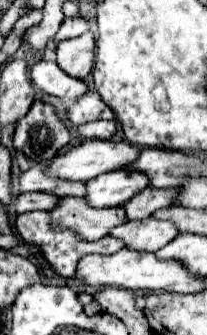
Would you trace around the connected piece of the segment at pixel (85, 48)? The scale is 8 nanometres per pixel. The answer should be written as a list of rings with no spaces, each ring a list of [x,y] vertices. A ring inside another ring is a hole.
[[[91,31],[83,33],[81,37],[61,41],[57,45],[57,65],[69,73],[69,77],[85,79],[93,69],[93,49],[95,37]]]

